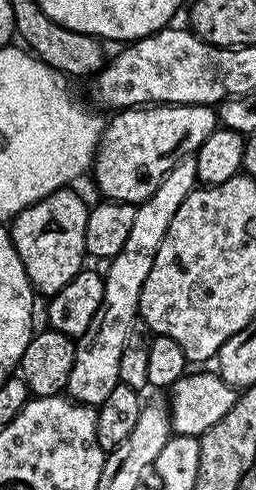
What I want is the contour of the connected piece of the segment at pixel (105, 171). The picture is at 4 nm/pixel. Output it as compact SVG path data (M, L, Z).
M151 104L136 108L123 108L103 127L102 141L94 154L92 177L94 184L107 200L119 200L135 206L143 204L154 193L156 186L181 160L193 157L214 129L219 127L217 111L209 104Z

